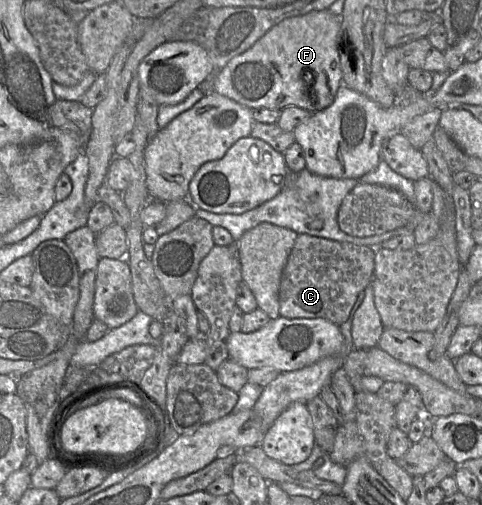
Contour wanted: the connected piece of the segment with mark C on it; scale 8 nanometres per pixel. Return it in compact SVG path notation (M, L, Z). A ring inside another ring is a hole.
M299 234L280 280L280 316L323 318L340 326L348 320L359 293L371 283L374 257L368 246Z

